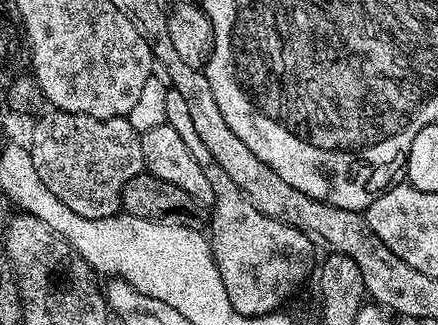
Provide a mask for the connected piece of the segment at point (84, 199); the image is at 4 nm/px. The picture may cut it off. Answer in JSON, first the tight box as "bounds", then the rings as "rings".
{"bounds":[28,110,145,217],"rings":[[[57,110],[43,116],[36,120],[28,147],[30,161],[44,186],[80,217],[117,215],[124,186],[145,169],[141,133],[127,117],[96,119]]]}

